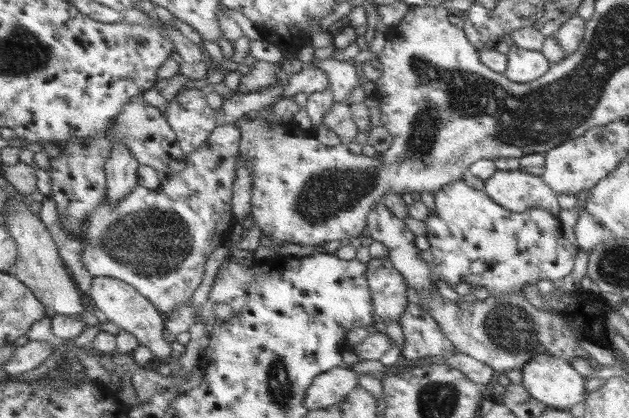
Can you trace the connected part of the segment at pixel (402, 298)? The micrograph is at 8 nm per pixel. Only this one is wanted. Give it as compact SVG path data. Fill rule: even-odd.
M372 258L367 265L367 271L373 291L374 305L383 323L389 325L391 321L395 321L401 324L401 319L405 317L405 312L410 306L408 281L403 272L395 268L391 258Z

